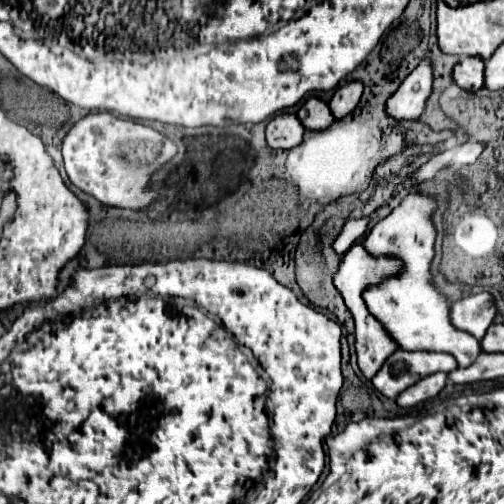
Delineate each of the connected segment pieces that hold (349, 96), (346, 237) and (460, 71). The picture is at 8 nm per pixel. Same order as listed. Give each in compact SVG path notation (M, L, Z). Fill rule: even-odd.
M352 80L352 82L346 82L344 86L336 88L336 92L332 94L332 98L328 102L334 118L344 118L346 114L350 114L358 106L360 96L362 96L360 80Z
M354 218L354 220L348 220L340 232L340 236L334 240L334 250L338 254L344 254L356 240L360 240L364 234L366 234L366 226L368 226L370 218Z
M478 56L462 58L454 66L454 82L466 90L480 90L484 86L484 60Z

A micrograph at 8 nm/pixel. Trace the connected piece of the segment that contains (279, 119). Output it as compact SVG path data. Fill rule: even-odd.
M288 112L288 114L278 114L274 116L268 126L266 126L266 140L268 146L278 150L288 150L294 148L302 142L304 136L304 126L302 122L298 122L298 116Z

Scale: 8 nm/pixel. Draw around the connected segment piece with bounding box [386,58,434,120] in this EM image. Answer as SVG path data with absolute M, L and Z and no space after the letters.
M424 58L402 82L396 94L388 100L386 104L388 114L398 120L416 120L432 94L432 82L434 82L432 60Z

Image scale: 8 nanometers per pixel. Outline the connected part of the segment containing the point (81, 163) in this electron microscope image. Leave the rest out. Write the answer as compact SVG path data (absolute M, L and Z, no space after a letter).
M92 112L80 118L62 140L62 156L70 182L102 204L130 210L144 208L158 196L156 192L148 192L146 184L152 172L172 158L174 152L174 144L160 132L110 112Z

